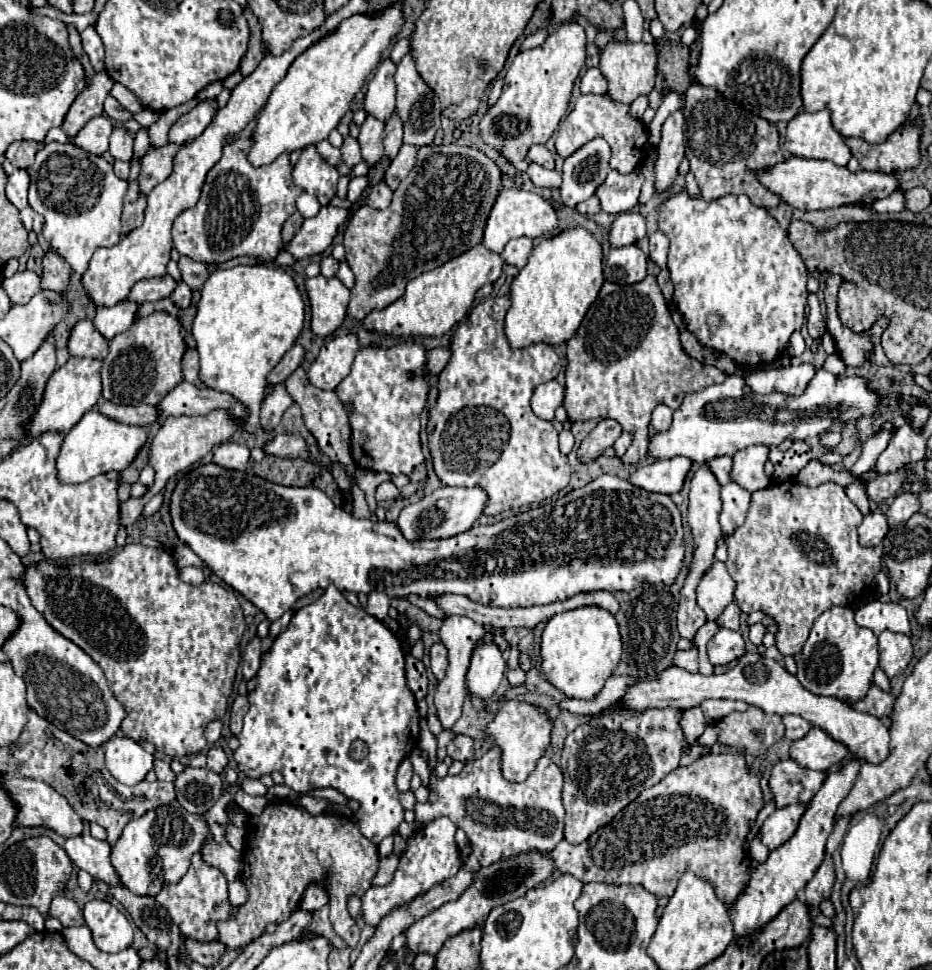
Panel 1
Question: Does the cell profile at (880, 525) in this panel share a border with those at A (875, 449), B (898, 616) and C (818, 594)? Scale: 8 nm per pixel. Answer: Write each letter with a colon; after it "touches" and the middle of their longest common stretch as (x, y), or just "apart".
A: apart
B: apart
C: touches (857, 537)

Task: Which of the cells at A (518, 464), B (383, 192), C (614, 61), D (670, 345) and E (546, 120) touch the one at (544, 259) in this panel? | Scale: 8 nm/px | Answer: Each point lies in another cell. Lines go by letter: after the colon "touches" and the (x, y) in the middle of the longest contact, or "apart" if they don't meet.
A: touches (506, 337)
B: apart
C: apart
D: touches (586, 311)
E: apart

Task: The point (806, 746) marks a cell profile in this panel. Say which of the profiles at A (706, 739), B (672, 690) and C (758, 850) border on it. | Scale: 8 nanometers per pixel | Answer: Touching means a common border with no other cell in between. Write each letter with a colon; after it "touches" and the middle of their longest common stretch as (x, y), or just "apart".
A: apart
B: touches (833, 738)
C: apart

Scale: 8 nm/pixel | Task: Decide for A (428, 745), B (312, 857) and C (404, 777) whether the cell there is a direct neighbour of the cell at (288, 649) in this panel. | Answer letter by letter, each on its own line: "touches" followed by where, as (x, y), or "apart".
A: touches (418, 732)
B: touches (362, 833)
C: touches (396, 773)

